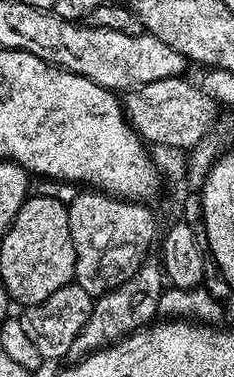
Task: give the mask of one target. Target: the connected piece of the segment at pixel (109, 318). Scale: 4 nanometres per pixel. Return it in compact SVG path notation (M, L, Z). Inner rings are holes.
M143 262L142 267L132 273L132 277L128 277L128 281L94 299L94 308L88 321L84 321L84 329L80 329L76 341L72 341L69 354L71 360L84 359L93 351L110 347L125 335L131 335L133 331L155 322L157 305L164 290L164 271L157 262L150 262Z

